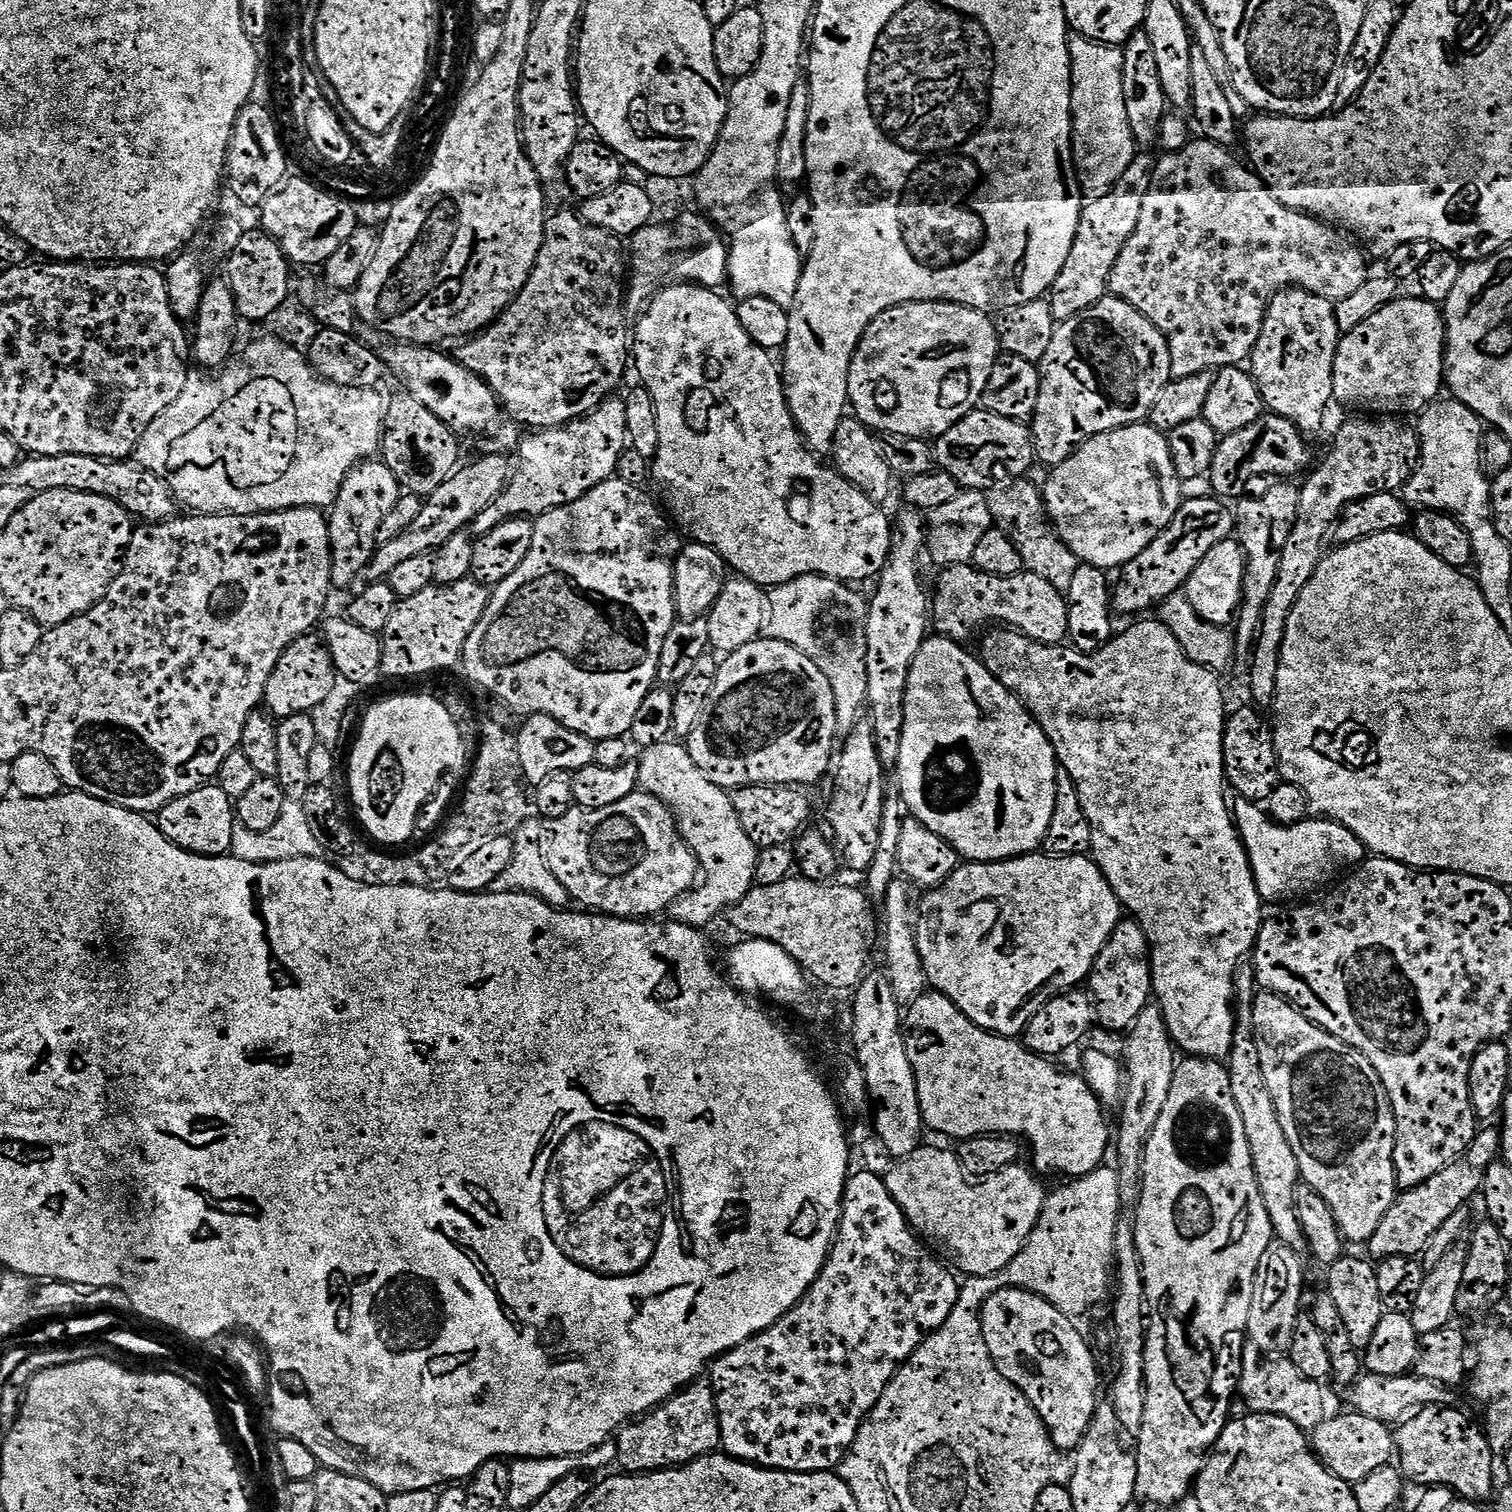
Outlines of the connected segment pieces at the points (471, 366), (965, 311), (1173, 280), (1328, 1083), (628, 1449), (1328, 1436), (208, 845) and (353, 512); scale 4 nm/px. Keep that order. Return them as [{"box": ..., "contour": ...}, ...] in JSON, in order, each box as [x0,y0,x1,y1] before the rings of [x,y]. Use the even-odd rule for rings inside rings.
[{"box":[455,211,630,430],"contour":[[[575,211],[549,215],[544,225],[544,245],[524,289],[495,324],[459,345],[455,359],[495,390],[507,415],[509,412],[518,423],[529,424],[532,430],[565,427],[595,412],[623,382],[624,371],[629,371],[630,324],[628,328],[624,317],[624,280],[626,284],[629,272],[626,244],[621,237],[590,226]]]},{"box":[848,300,1002,438],"contour":[[[942,300],[930,302],[914,302],[913,304],[899,304],[897,308],[886,310],[882,315],[864,331],[864,337],[856,348],[856,353],[850,366],[848,375],[848,399],[855,419],[880,434],[902,434],[903,436],[922,436],[925,438],[938,438],[950,430],[963,416],[977,411],[978,405],[983,401],[984,391],[990,382],[990,374],[998,363],[1002,349],[1000,340],[996,336],[996,326],[993,317],[987,312],[979,312],[976,308],[967,308],[961,304],[946,304]]]},{"box":[1108,138,1300,378],"contour":[[[1203,138],[1195,140],[1185,144],[1180,151],[1161,155],[1161,160],[1155,161],[1152,185],[1144,196],[1144,209],[1140,215],[1140,221],[1134,234],[1126,242],[1126,246],[1114,266],[1111,278],[1108,279],[1111,295],[1137,308],[1168,340],[1168,349],[1172,355],[1170,372],[1176,378],[1243,365],[1256,351],[1256,343],[1263,328],[1264,318],[1268,315],[1268,305],[1272,303],[1277,292],[1292,288],[1291,283],[1296,280],[1296,276],[1300,276],[1300,268],[1292,268],[1292,264],[1288,264],[1288,260],[1284,260],[1284,256],[1276,256],[1276,248],[1280,248],[1280,220],[1276,220],[1276,216],[1272,216],[1272,200],[1276,195],[1264,185],[1264,181],[1256,175],[1251,167],[1243,168],[1228,153],[1231,151],[1225,145],[1214,144],[1211,140]]]},{"box":[1250,990,1398,1242],"contour":[[[1267,990],[1257,991],[1256,1001],[1252,1004],[1252,1013],[1250,1019],[1254,1026],[1254,1034],[1256,1035],[1256,1045],[1258,1046],[1258,1058],[1262,1058],[1262,1072],[1266,1078],[1266,1084],[1270,1090],[1270,1094],[1274,1098],[1274,1106],[1278,1110],[1278,1122],[1282,1122],[1282,1130],[1306,1130],[1306,1134],[1300,1136],[1291,1136],[1289,1138],[1290,1146],[1293,1147],[1294,1154],[1297,1155],[1298,1164],[1300,1166],[1300,1174],[1303,1183],[1313,1188],[1326,1203],[1332,1207],[1335,1219],[1338,1221],[1339,1231],[1344,1236],[1348,1235],[1352,1240],[1360,1240],[1366,1242],[1378,1230],[1378,1226],[1382,1222],[1382,1218],[1390,1210],[1390,1206],[1394,1203],[1398,1195],[1398,1177],[1396,1174],[1396,1162],[1388,1162],[1388,1160],[1397,1160],[1398,1152],[1390,1152],[1390,1140],[1382,1140],[1386,1134],[1388,1124],[1384,1124],[1382,1116],[1386,1118],[1386,1110],[1392,1110],[1392,1104],[1388,1101],[1388,1095],[1384,1089],[1382,1078],[1378,1074],[1378,1070],[1370,1062],[1370,1058],[1366,1054],[1362,1054],[1362,1050],[1358,1050],[1354,1046],[1350,1046],[1346,1042],[1342,1042],[1334,1034],[1330,1034],[1325,1028],[1320,1028],[1312,1021],[1311,1018],[1305,1016],[1291,1000],[1285,1000],[1282,996],[1277,996],[1274,992]]]},{"box":[615,1382,721,1474],"contour":[[[693,1382],[679,1394],[671,1396],[647,1416],[639,1417],[620,1429],[615,1437],[618,1464],[625,1473],[639,1474],[645,1470],[661,1472],[664,1468],[678,1468],[681,1464],[715,1453],[721,1447],[720,1417],[716,1414],[716,1394],[711,1383]],[[652,1448],[664,1448],[664,1457],[655,1460],[648,1456]]]},{"box":[1311,1414,1394,1482],"contour":[[[1341,1414],[1311,1433],[1311,1444],[1336,1476],[1349,1482],[1359,1482],[1385,1467],[1394,1456],[1394,1432],[1387,1424],[1359,1414]]]},{"box":[158,786,238,856],"contour":[[[205,786],[185,796],[174,798],[158,813],[160,829],[178,846],[203,856],[226,856],[232,851],[238,827],[238,812],[232,797],[219,786]]]},{"box":[328,462,402,589],"contour":[[[361,462],[353,468],[330,509],[328,529],[332,543],[332,583],[337,589],[354,583],[367,573],[368,565],[376,555],[382,522],[402,495],[400,480],[387,464],[372,463],[376,462]]]}]

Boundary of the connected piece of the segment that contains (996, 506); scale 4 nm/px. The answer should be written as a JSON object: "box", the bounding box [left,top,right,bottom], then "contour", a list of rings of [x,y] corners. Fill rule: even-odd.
{"box":[988,478,1078,590],"contour":[[[1028,478],[1017,479],[1009,488],[993,491],[988,496],[995,527],[1002,529],[1018,546],[1027,571],[1046,578],[1050,586],[1067,590],[1078,567],[1077,558],[1069,550],[1067,542],[1054,534],[1054,525],[1046,511],[1041,489],[1035,488],[1030,481]]]}

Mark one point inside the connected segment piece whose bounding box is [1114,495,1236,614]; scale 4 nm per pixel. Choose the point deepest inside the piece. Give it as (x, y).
(1160, 572)

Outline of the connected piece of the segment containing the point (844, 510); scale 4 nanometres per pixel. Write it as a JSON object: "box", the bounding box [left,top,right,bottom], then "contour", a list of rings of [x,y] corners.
{"box":[634,282,894,590],"contour":[[[672,282],[667,286],[661,287],[659,291],[655,293],[656,297],[652,300],[652,305],[644,312],[644,317],[640,320],[640,325],[635,325],[634,328],[634,372],[641,376],[643,387],[648,389],[649,394],[652,396],[652,401],[656,403],[656,421],[658,422],[658,450],[656,451],[656,458],[654,463],[651,465],[651,475],[654,477],[654,480],[661,484],[664,487],[664,496],[668,499],[668,504],[666,503],[666,508],[669,513],[674,517],[675,523],[679,525],[685,533],[689,532],[691,539],[697,544],[705,544],[713,548],[722,559],[724,559],[725,565],[729,569],[732,568],[733,573],[739,574],[743,579],[753,580],[755,584],[760,585],[761,588],[765,590],[771,590],[777,588],[780,584],[788,584],[792,580],[796,580],[800,576],[829,576],[832,580],[838,580],[841,582],[853,582],[852,580],[868,580],[871,578],[879,577],[880,573],[883,572],[884,567],[888,565],[888,560],[891,558],[894,551],[894,524],[890,519],[890,516],[887,516],[879,507],[881,506],[877,501],[872,500],[871,497],[866,495],[858,486],[854,485],[849,481],[842,473],[840,473],[835,467],[823,464],[821,457],[817,453],[813,452],[812,449],[806,446],[806,441],[801,428],[796,424],[795,417],[792,416],[792,410],[788,405],[788,394],[786,391],[785,381],[782,379],[782,368],[779,363],[776,364],[772,361],[773,353],[767,348],[758,346],[754,342],[754,338],[750,338],[750,334],[746,334],[746,330],[742,326],[742,322],[738,318],[736,313],[736,308],[734,304],[731,304],[728,300],[723,300],[719,295],[719,291],[713,290],[711,288],[703,287],[699,284],[693,284],[691,282]]]}

